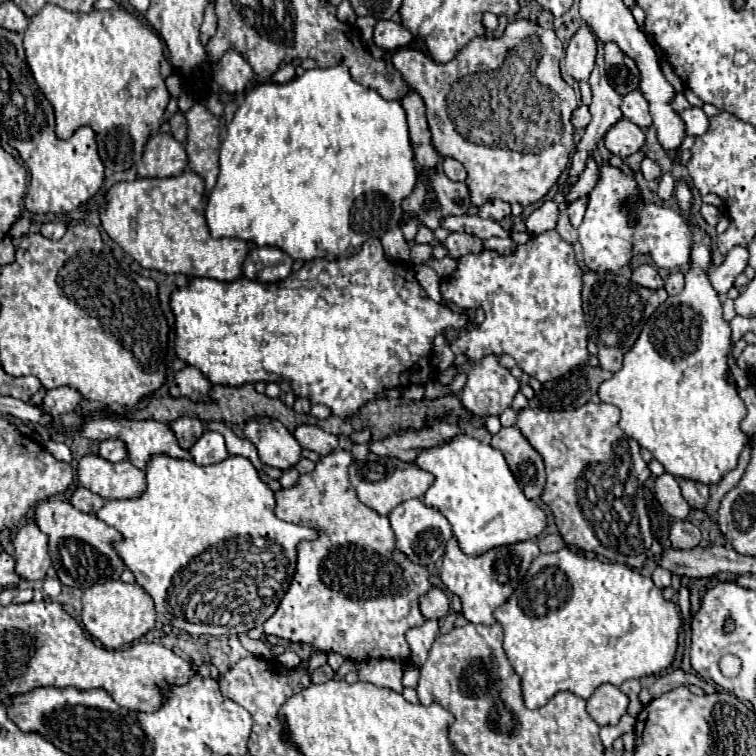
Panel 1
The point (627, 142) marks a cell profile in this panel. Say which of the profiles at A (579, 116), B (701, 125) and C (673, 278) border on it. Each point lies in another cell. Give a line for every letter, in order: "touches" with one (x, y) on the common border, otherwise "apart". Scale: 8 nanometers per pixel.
A: apart
B: apart
C: apart

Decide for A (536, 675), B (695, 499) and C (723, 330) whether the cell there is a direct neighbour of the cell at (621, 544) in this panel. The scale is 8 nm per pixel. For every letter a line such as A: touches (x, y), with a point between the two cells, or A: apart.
A: touches (622, 563)
B: apart
C: touches (619, 424)

